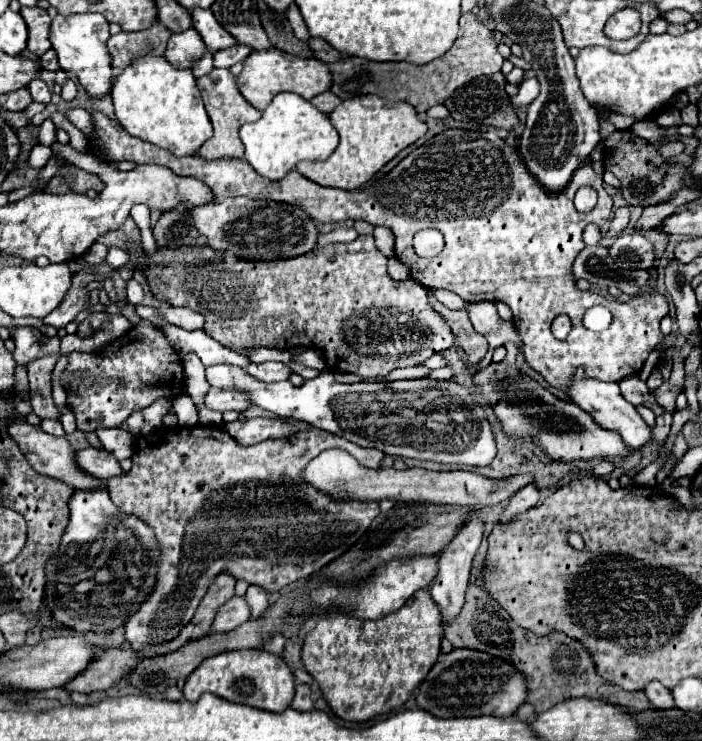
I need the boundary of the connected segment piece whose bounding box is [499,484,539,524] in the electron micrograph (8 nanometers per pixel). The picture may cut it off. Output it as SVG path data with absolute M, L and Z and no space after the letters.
M527 484L523 488L519 488L511 498L509 498L509 506L503 510L499 524L509 524L513 518L525 514L527 510L531 510L539 500L539 490L533 484Z

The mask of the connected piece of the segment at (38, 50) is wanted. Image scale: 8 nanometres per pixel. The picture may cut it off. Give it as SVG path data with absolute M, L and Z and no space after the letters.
M23 6L21 8L21 16L27 24L27 30L29 30L29 40L27 40L27 50L33 52L35 56L41 56L45 54L49 48L51 48L51 42L49 42L49 24L51 24L51 18L47 14L47 10L39 8L39 6Z

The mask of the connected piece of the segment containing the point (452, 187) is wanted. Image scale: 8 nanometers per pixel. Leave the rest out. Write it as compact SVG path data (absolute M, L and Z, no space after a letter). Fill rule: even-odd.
M91 112L93 122L93 136L89 138L89 148L99 158L109 158L107 162L111 166L119 166L125 160L141 162L141 164L161 164L173 170L177 176L191 176L207 184L213 192L213 202L221 202L229 196L247 196L255 200L277 200L287 202L291 206L297 206L307 212L309 218L331 224L331 222L345 222L345 220L365 220L373 226L385 226L395 236L395 256L399 262L403 262L409 268L409 278L423 284L431 290L449 290L457 296L461 296L467 302L479 302L479 300L495 300L505 302L513 310L513 322L523 338L523 354L527 364L537 370L551 386L565 390L569 384L569 374L575 372L575 368L583 366L587 376L599 378L605 382L619 382L631 374L637 374L647 360L649 352L657 348L657 344L663 340L663 334L659 330L659 322L663 316L667 316L669 306L665 296L661 294L645 294L631 298L629 302L617 302L607 300L605 296L595 296L593 292L581 292L575 286L571 264L577 258L577 254L585 248L585 242L581 238L583 228L587 224L603 226L613 208L611 196L603 188L603 178L593 172L591 164L583 164L575 170L575 176L569 180L569 184L559 194L549 194L535 176L529 174L525 162L513 150L509 144L505 144L493 130L491 132L473 132L473 130L445 130L419 148L415 148L407 158L403 158L389 174L383 178L359 188L359 190L339 190L339 188L327 188L319 186L313 180L305 178L297 170L291 170L281 180L267 180L259 176L251 164L245 158L219 158L219 160L207 160L197 154L177 158L167 150L161 150L149 142L143 142L139 138L133 138L125 132L119 122L109 120L103 112ZM591 186L599 194L597 206L589 214L581 214L573 206L573 196L579 188ZM435 228L445 236L445 248L435 258L419 258L413 250L413 236L419 230ZM593 306L603 306L611 310L613 322L607 330L594 332L583 326L583 314ZM566 314L571 318L571 332L565 340L557 340L551 334L551 322L555 316Z

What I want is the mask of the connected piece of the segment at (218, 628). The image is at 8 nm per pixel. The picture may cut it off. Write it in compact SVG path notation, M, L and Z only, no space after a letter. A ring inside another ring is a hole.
M233 596L231 600L227 600L219 608L215 622L211 626L211 632L231 632L239 624L247 622L249 616L251 616L251 608L247 604L247 598L245 596Z

